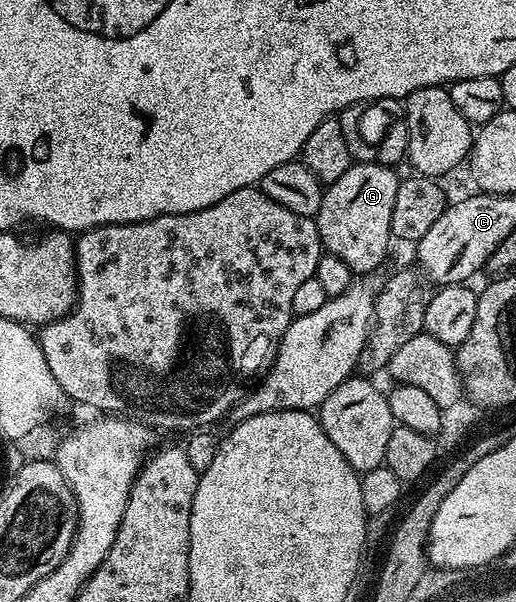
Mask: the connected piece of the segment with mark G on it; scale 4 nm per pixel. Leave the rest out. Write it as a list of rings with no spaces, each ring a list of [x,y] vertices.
[[[354,162],[339,176],[339,180],[324,187],[323,204],[316,216],[317,231],[322,247],[339,256],[357,276],[367,276],[385,258],[391,232],[391,211],[395,208],[395,192],[399,192],[401,178],[392,166],[376,162]]]

